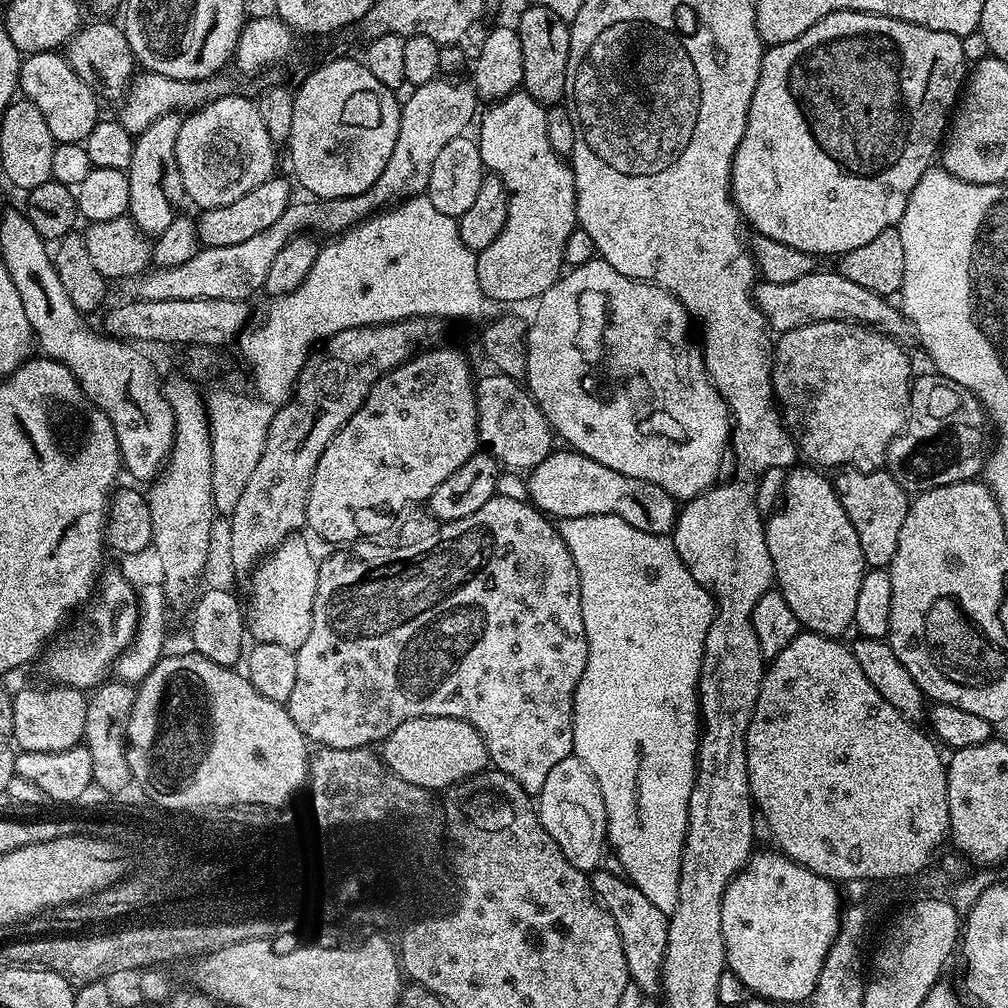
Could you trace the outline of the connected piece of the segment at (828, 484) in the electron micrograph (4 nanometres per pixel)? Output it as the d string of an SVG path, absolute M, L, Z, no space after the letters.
M800 467L789 471L793 472L784 480L784 505L780 512L769 515L764 525L774 584L794 610L801 629L840 638L856 618L858 586L862 586L866 571L862 546L842 510L833 481L815 467Z

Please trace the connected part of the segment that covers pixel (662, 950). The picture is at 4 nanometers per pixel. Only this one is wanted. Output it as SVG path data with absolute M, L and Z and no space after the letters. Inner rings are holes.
M597 870L591 873L592 891L604 909L618 926L618 938L622 938L622 954L626 954L626 966L631 983L639 986L643 995L650 998L659 993L664 979L664 959L668 945L669 913L658 910L642 890L638 890L627 878L612 872Z

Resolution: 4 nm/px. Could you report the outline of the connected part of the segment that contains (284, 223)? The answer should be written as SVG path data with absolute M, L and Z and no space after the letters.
M437 78L425 84L415 85L411 89L408 101L403 101L400 110L400 125L398 126L398 142L394 142L394 154L392 161L382 170L378 182L370 186L357 196L347 196L346 198L334 198L333 200L322 200L319 198L304 198L304 201L293 202L288 205L288 209L278 218L278 222L273 222L267 230L261 230L254 234L254 238L246 238L246 242L237 242L234 246L214 246L213 248L201 247L190 258L190 262L182 262L182 266L173 268L159 268L148 270L135 281L135 295L142 300L177 300L178 298L230 298L231 300L248 300L257 291L263 289L266 282L266 274L270 274L270 262L274 262L278 250L290 242L290 238L301 234L321 234L325 232L325 237L335 238L347 228L353 228L361 220L368 219L369 216L381 211L385 206L399 201L401 198L419 196L427 193L430 182L430 170L438 158L438 153L454 138L465 135L469 131L468 123L475 121L478 116L476 104L476 86L471 79L458 80L460 78Z

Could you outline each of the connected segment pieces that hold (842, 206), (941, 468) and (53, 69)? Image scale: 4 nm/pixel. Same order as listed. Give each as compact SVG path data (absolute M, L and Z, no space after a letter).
M835 12L814 22L806 34L798 34L798 38L790 42L771 45L762 58L758 84L754 86L754 94L750 98L742 142L738 142L738 150L732 159L730 195L751 231L753 228L753 233L774 238L774 242L786 242L786 246L794 246L794 250L802 250L813 256L839 258L845 252L858 250L858 246L866 246L866 242L882 234L882 230L897 227L914 186L918 186L922 174L926 174L937 159L938 149L950 123L950 113L955 109L962 91L966 79L962 44L959 36L923 28L898 18L879 16L873 12Z
M939 374L932 376L917 375L912 381L912 396L908 399L908 421L888 447L886 470L909 494L919 494L942 485L956 484L977 477L986 459L987 413L980 400L972 391L966 390L953 380Z
M59 51L33 52L25 55L20 61L18 88L23 99L29 100L42 110L56 144L83 142L90 130L94 130L96 121L101 119L101 101L98 94L86 82L82 82L78 74L74 74L70 62Z

